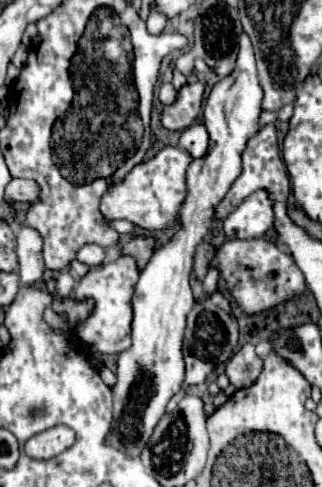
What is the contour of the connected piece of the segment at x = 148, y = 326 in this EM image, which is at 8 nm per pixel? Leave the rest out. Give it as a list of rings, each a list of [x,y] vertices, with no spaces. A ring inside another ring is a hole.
[[[242,34],[238,38],[238,62],[230,76],[222,78],[210,92],[204,108],[204,126],[210,134],[210,150],[202,160],[194,160],[186,170],[186,198],[180,208],[180,230],[172,236],[172,240],[164,248],[156,248],[154,256],[146,264],[146,268],[140,272],[140,280],[136,284],[136,292],[132,298],[134,306],[134,320],[132,320],[132,346],[118,356],[118,370],[116,378],[118,382],[112,388],[114,396],[114,426],[112,432],[118,436],[118,440],[110,440],[114,448],[122,450],[124,454],[130,454],[130,458],[138,458],[150,440],[150,434],[154,432],[154,426],[164,416],[168,400],[182,388],[184,382],[184,360],[182,360],[182,336],[186,328],[186,314],[192,310],[194,296],[190,288],[190,270],[192,270],[192,256],[196,246],[204,240],[208,234],[212,220],[214,220],[214,206],[222,202],[234,180],[242,174],[242,150],[246,148],[246,142],[260,130],[258,116],[262,112],[262,88],[258,84],[256,76],[256,62],[250,38]]]

